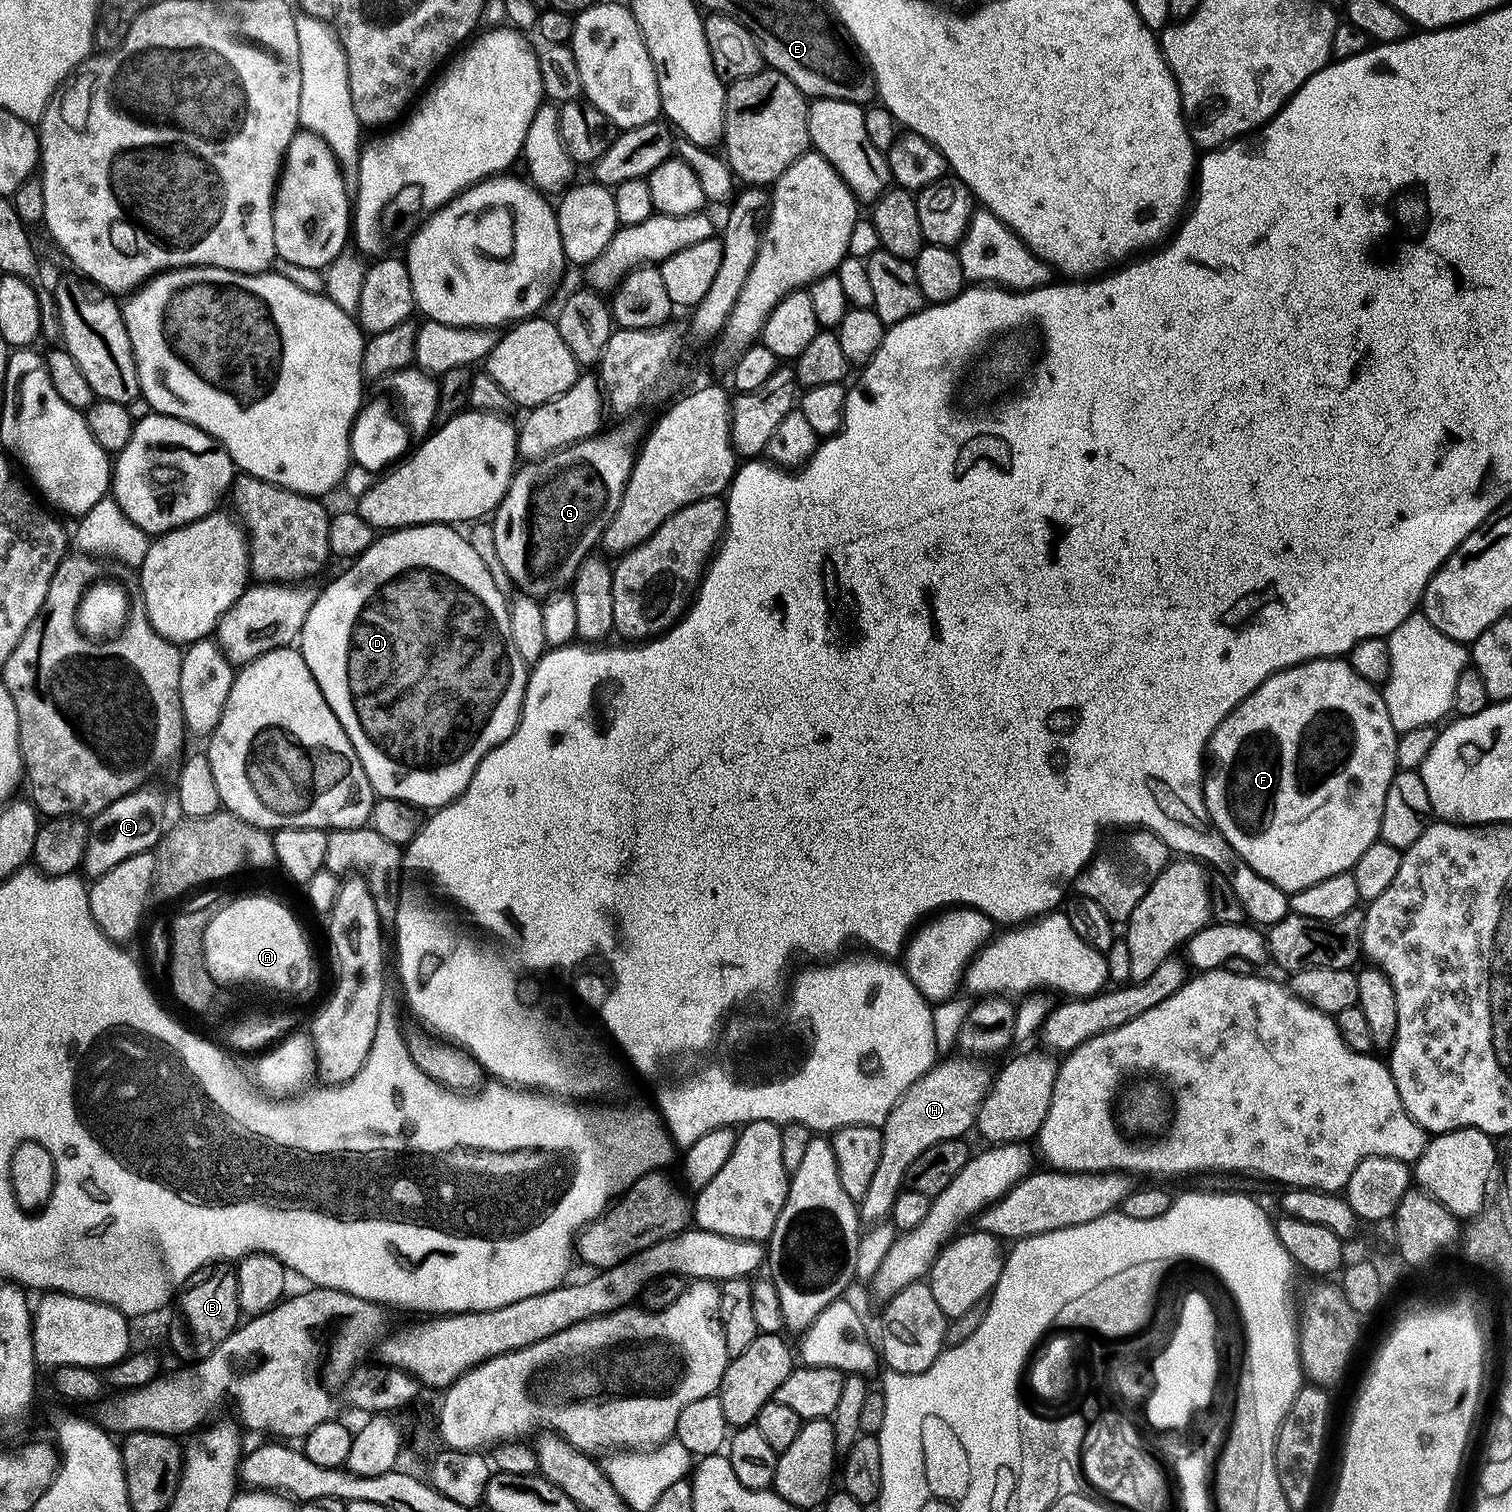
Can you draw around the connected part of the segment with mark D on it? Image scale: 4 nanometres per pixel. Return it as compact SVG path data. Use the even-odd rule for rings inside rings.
M414 524L385 531L362 555L349 563L352 565L337 580L332 580L319 589L319 596L298 639L298 651L310 674L314 674L330 710L334 710L338 722L342 722L342 730L346 730L346 738L350 738L362 762L362 770L366 770L366 778L372 784L373 793L377 797L398 798L421 810L443 808L445 804L459 798L478 770L482 758L486 758L490 750L497 748L516 731L530 671L522 654L514 650L514 642L510 639L509 601L506 596L504 600L487 562L480 557L479 550L466 537L459 536L456 532L459 531L447 524Z

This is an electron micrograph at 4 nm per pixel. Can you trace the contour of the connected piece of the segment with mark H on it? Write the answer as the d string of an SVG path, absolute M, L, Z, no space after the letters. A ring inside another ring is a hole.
M959 1057L937 1061L931 1070L907 1088L902 1098L887 1115L886 1122L881 1125L880 1129L883 1134L881 1157L878 1158L877 1169L874 1170L869 1189L858 1202L861 1223L871 1226L885 1221L891 1215L897 1194L903 1189L908 1167L918 1158L918 1155L922 1154L922 1151L934 1146L935 1142L961 1139L968 1134L966 1133L968 1130L970 1132L975 1127L977 1112L988 1092L992 1074L991 1071L988 1072L982 1065L978 1064L977 1059Z

